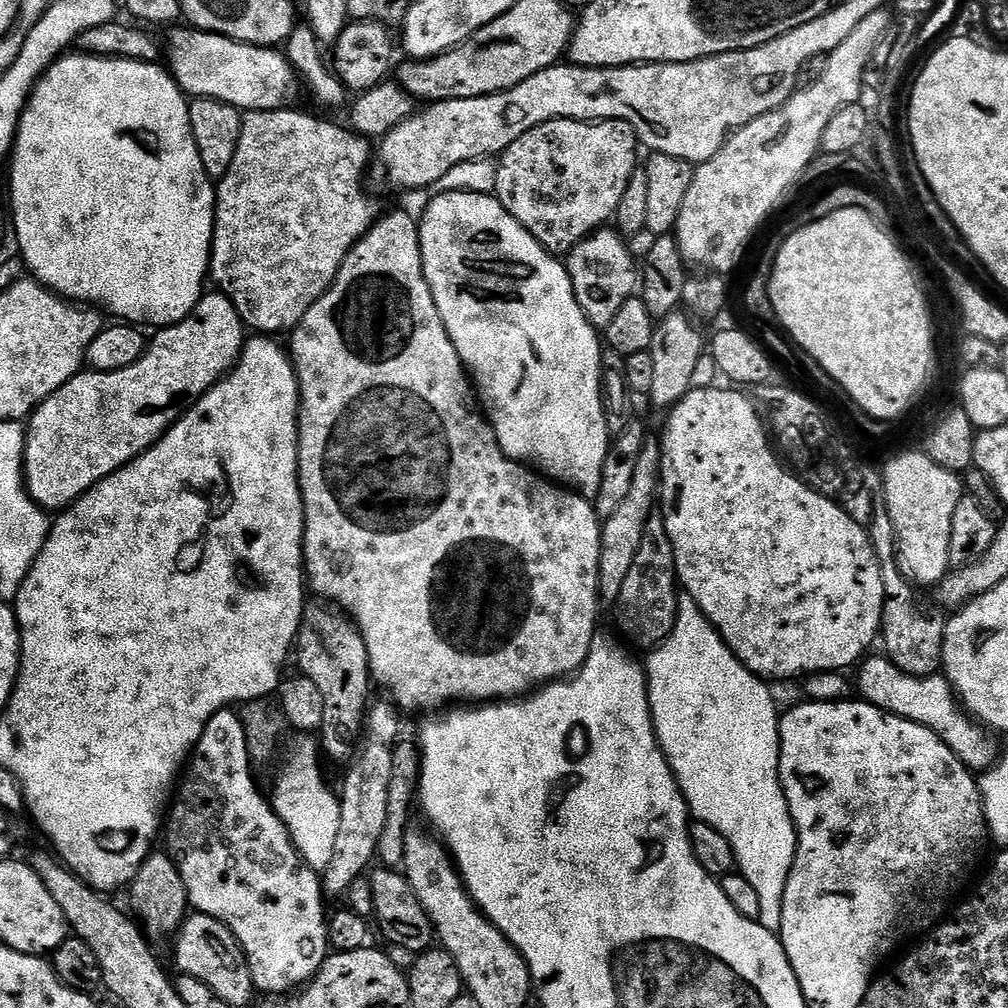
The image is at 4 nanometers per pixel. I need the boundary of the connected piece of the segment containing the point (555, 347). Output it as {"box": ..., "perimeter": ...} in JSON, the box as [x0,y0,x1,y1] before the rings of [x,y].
{"box":[419,192,610,498],"perimeter":[[[444,192],[440,196],[429,199],[428,209],[424,217],[419,217],[420,249],[422,250],[422,266],[424,277],[430,286],[430,294],[434,294],[434,302],[438,306],[438,314],[446,326],[446,334],[454,342],[454,350],[458,350],[460,361],[471,373],[470,379],[478,393],[479,403],[486,413],[486,419],[491,424],[494,434],[500,443],[500,449],[512,460],[525,465],[547,479],[561,485],[571,486],[585,498],[595,498],[598,486],[602,482],[602,466],[608,457],[610,433],[604,417],[604,403],[600,397],[600,377],[602,375],[602,340],[597,329],[586,318],[578,298],[574,294],[572,279],[567,267],[560,264],[553,253],[547,252],[527,230],[520,225],[502,207],[495,195],[487,192]]]}

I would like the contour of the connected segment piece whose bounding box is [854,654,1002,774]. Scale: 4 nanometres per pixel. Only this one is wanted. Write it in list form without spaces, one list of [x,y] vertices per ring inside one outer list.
[[[871,656],[859,665],[860,673],[854,676],[855,691],[863,703],[883,708],[884,711],[906,718],[918,726],[926,726],[973,773],[983,774],[995,765],[1002,755],[1000,744],[996,741],[999,739],[964,711],[947,676],[908,676],[898,670],[898,666],[894,666],[894,662],[890,662],[887,656]]]

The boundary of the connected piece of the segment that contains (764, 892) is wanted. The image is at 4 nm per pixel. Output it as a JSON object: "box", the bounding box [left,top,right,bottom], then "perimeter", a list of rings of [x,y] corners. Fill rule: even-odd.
{"box":[646,594,796,933],"perimeter":[[[687,594],[679,597],[674,630],[664,639],[660,647],[651,649],[649,656],[652,657],[649,658],[648,664],[646,660],[646,679],[648,682],[648,701],[652,711],[652,725],[656,731],[656,740],[660,743],[664,757],[668,759],[668,764],[676,776],[680,793],[684,795],[684,800],[688,804],[691,819],[706,826],[714,826],[714,830],[718,830],[718,834],[722,834],[722,838],[726,838],[726,842],[730,842],[730,846],[734,850],[734,858],[736,859],[736,868],[739,875],[744,876],[746,882],[750,882],[750,886],[754,886],[754,891],[758,893],[758,902],[762,906],[759,924],[766,930],[779,933],[782,926],[782,898],[786,894],[786,878],[790,878],[790,870],[794,866],[794,858],[796,857],[796,823],[792,821],[790,806],[786,802],[786,794],[780,785],[782,716],[779,711],[776,713],[776,700],[772,697],[771,690],[764,685],[767,683],[761,677],[755,676],[729,650],[723,636],[701,614],[699,606]]]}

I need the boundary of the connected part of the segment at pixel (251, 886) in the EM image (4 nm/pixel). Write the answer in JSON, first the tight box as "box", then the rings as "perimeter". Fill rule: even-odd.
{"box":[166,710,330,998],"perimeter":[[[225,710],[214,714],[210,722],[206,722],[206,730],[202,730],[202,738],[196,744],[190,753],[190,759],[182,772],[182,779],[175,789],[174,796],[176,800],[171,805],[170,811],[166,816],[166,832],[168,828],[168,845],[166,851],[172,860],[178,866],[178,874],[182,874],[182,882],[186,882],[186,894],[188,903],[201,916],[209,916],[218,922],[222,922],[234,934],[234,938],[240,943],[240,948],[244,951],[244,957],[248,963],[248,969],[252,975],[252,986],[257,993],[267,994],[272,998],[280,998],[285,994],[295,993],[304,987],[309,980],[313,980],[318,974],[318,970],[324,965],[324,961],[330,955],[328,947],[328,922],[326,911],[324,912],[324,903],[326,897],[322,887],[321,877],[317,869],[311,868],[309,864],[304,863],[300,853],[292,844],[292,836],[286,830],[286,826],[276,816],[276,810],[271,803],[260,793],[260,788],[256,785],[256,780],[252,777],[252,760],[250,757],[250,745],[247,738],[247,730],[241,717],[235,711]]]}

